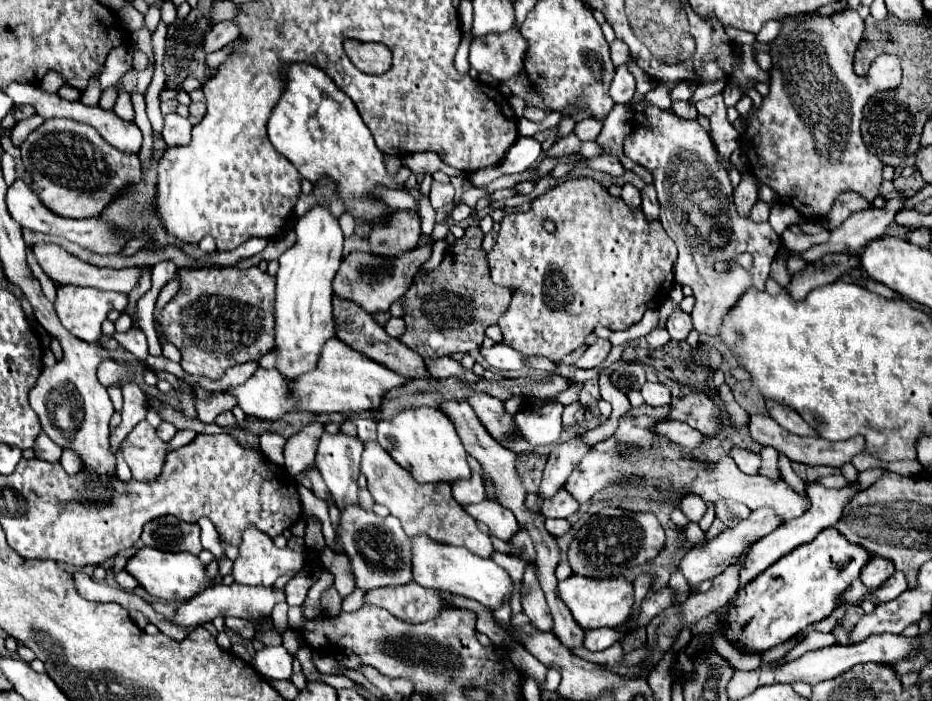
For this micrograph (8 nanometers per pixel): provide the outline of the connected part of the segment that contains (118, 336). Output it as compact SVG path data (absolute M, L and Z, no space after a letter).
M132 327L125 333L116 332L113 338L116 339L123 347L129 350L135 357L145 361L148 356L148 344L145 334L142 330Z

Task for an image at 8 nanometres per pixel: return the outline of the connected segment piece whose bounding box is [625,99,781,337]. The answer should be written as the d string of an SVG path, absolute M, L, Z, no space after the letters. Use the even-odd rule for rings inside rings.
M645 99L637 101L633 105L633 131L625 137L625 155L653 173L661 205L659 221L679 249L673 267L675 281L693 289L693 327L709 337L719 337L727 309L747 289L765 289L769 267L781 249L781 237L769 223L753 223L737 215L729 175L717 159L709 133L697 121L681 119L671 109L659 109ZM739 253L753 255L751 271L735 265ZM715 261L725 261L727 271L717 273Z

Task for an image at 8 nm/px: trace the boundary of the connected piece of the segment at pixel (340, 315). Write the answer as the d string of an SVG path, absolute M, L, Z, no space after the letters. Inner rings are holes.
M335 295L333 297L333 319L335 319L337 339L347 343L349 347L357 349L359 353L365 353L369 359L389 367L391 371L395 371L395 373L399 373L407 379L429 377L429 373L423 365L423 357L417 355L415 351L409 351L409 347L405 347L399 339L389 337L385 333L385 329L381 325L377 325L375 319L367 311L361 311L361 307L357 307L357 303L349 303L349 299L341 299L341 297Z

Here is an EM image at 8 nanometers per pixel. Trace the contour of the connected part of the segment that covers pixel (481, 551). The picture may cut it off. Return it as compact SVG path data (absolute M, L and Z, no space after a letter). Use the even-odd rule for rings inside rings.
M377 441L365 443L365 451L361 459L361 473L367 477L367 489L371 491L373 499L385 505L401 521L401 527L409 537L427 535L435 543L467 547L477 557L489 559L493 555L495 549L491 545L491 537L481 533L477 529L477 521L453 499L449 483L419 485L403 467L399 467L389 457L389 453L381 449Z

